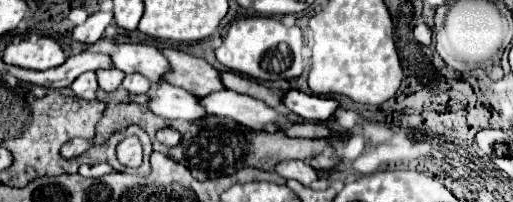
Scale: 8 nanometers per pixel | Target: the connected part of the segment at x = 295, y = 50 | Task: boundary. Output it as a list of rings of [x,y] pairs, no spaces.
[[[246,16],[236,20],[222,46],[216,50],[216,58],[220,64],[224,64],[226,68],[238,72],[238,74],[246,74],[250,78],[256,80],[288,80],[288,78],[296,78],[302,74],[304,64],[302,64],[302,46],[304,46],[304,38],[302,38],[302,30],[298,26],[286,28],[282,22],[278,22],[276,18],[266,18],[266,16]]]

